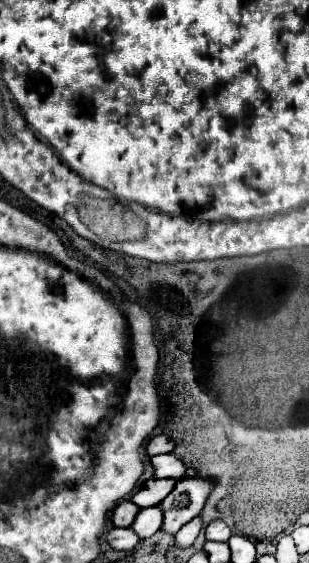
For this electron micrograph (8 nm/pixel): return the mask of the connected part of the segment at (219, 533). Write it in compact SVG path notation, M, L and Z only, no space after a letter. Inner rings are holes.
M213 520L213 522L207 526L205 534L207 534L207 540L217 540L217 542L227 542L227 540L231 538L229 526L227 526L225 522L221 522L221 520Z

